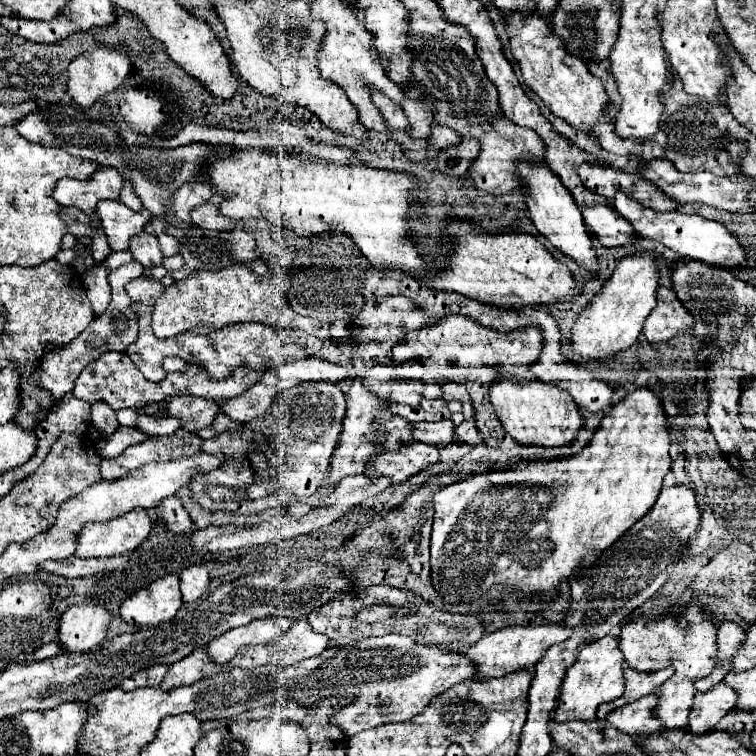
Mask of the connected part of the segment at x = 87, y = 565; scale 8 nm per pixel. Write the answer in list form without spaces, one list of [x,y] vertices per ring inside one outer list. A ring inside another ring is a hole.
[[[75,555],[63,559],[61,563],[57,561],[47,561],[41,565],[41,569],[51,571],[55,575],[63,577],[91,577],[103,571],[113,571],[113,569],[125,569],[127,561],[125,557],[103,557],[103,559],[79,559]]]

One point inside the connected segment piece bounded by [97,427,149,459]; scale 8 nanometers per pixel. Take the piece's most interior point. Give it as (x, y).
(108, 447)

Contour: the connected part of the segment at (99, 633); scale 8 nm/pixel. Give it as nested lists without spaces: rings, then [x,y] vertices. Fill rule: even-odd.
[[[99,601],[67,607],[59,625],[59,641],[67,651],[93,651],[101,647],[111,623],[111,611]]]

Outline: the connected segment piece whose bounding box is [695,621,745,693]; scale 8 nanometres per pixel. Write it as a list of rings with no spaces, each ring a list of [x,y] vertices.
[[[725,621],[719,625],[717,629],[717,647],[719,647],[719,663],[713,669],[713,673],[705,679],[695,681],[697,691],[707,691],[713,689],[715,685],[719,685],[723,681],[723,677],[731,671],[731,657],[737,653],[739,645],[743,643],[743,633],[745,629],[733,621]]]

